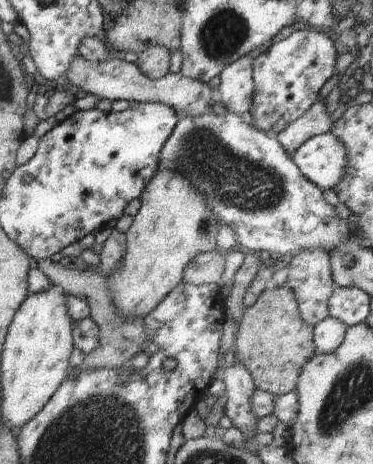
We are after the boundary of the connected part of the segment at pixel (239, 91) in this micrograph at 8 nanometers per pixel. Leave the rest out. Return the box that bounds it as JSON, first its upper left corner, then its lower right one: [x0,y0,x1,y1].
[218,56,254,117]

